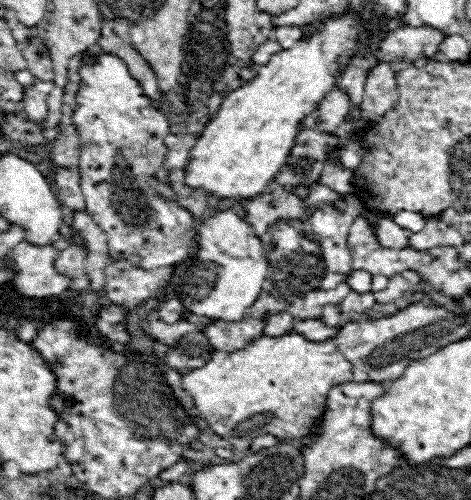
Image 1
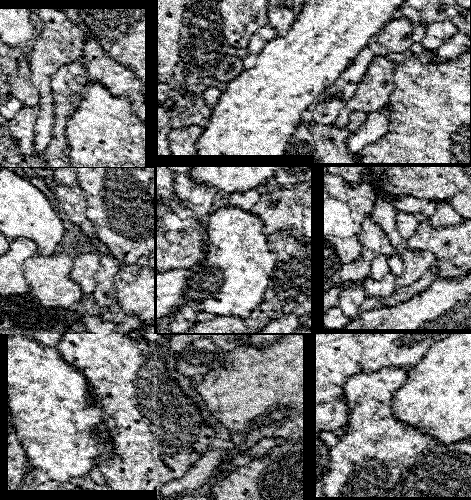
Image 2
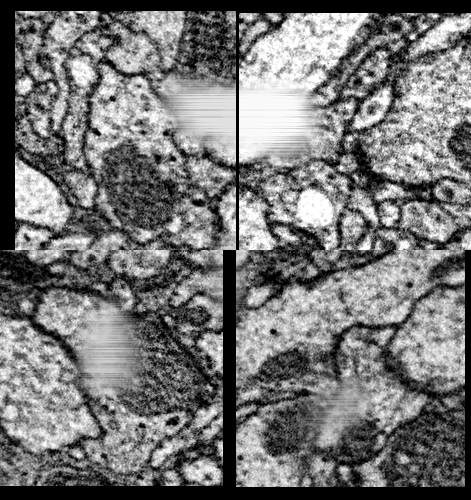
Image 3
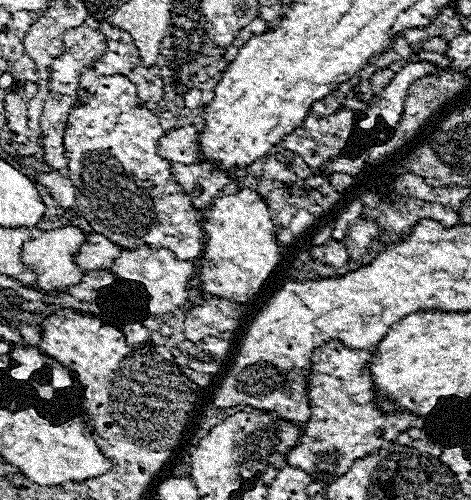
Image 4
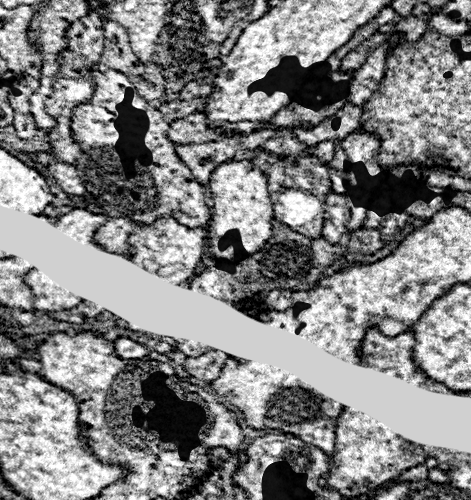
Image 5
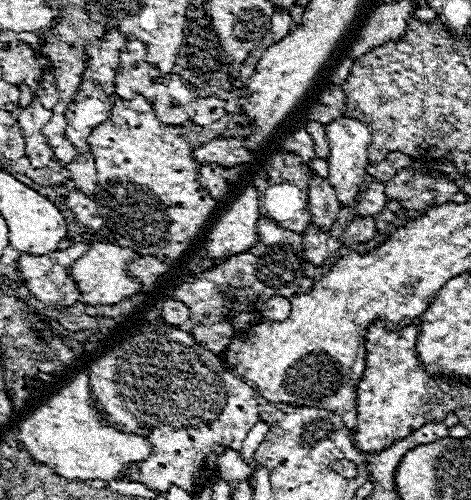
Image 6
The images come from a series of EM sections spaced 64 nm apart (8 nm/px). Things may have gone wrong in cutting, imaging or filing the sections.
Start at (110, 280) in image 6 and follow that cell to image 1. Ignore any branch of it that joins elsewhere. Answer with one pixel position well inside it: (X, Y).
(34, 275)

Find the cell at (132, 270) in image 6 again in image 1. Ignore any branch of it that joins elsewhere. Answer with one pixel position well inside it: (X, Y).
(72, 262)

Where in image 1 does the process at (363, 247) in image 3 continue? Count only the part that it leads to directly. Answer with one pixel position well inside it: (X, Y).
(361, 282)

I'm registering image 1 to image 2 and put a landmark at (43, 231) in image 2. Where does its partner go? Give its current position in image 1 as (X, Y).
(42, 216)

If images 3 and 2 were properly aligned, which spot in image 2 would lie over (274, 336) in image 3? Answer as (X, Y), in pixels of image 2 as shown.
(276, 380)

